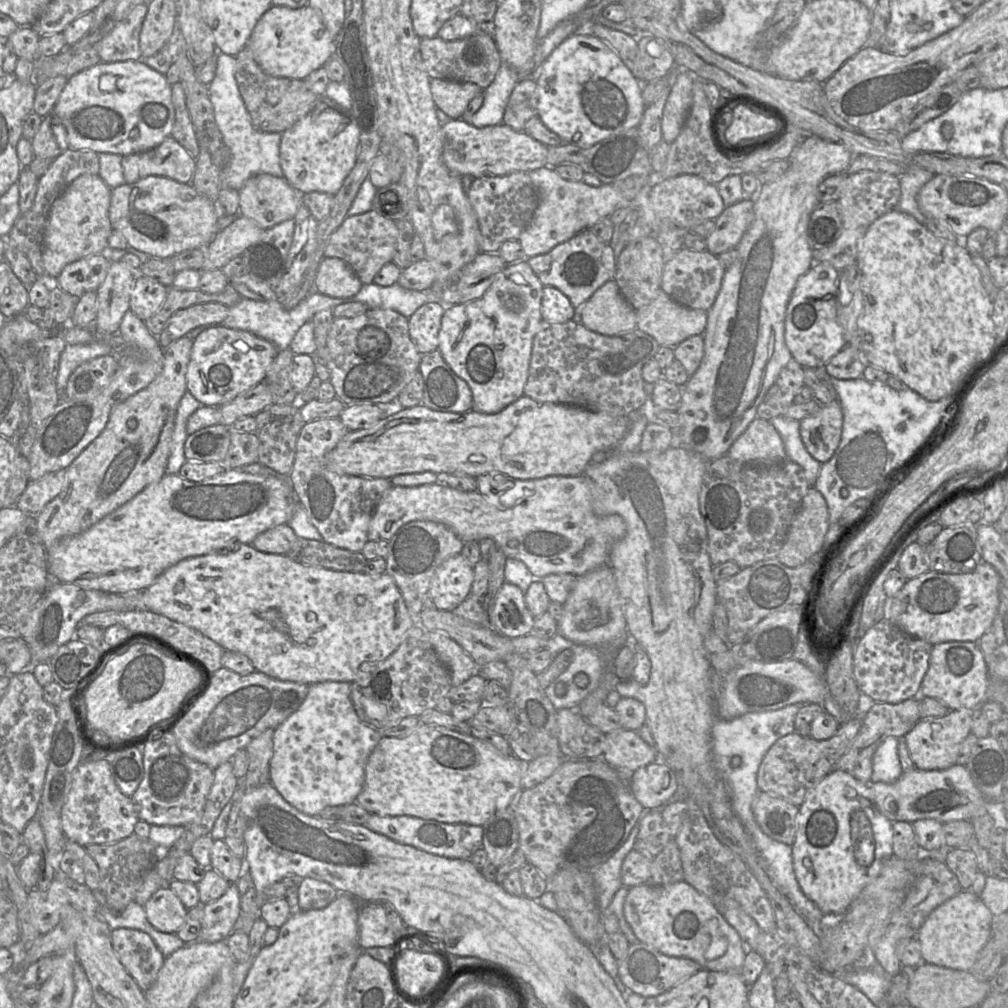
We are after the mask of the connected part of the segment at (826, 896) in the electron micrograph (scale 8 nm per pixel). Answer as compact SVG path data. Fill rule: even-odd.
M833 769L806 793L803 803L799 806L796 817L796 835L791 847L794 873L803 893L817 905L825 916L842 916L855 901L862 889L877 878L884 862L893 856L892 822L877 808L869 783L863 783L842 770Z

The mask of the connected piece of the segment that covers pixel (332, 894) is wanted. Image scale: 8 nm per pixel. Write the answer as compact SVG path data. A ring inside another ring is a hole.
M305 877L299 885L297 909L323 909L337 896L338 891L328 882Z

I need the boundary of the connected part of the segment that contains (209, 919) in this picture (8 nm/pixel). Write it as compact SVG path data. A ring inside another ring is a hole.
M230 883L219 899L203 905L204 917L198 941L226 941L241 913L240 897L236 883Z

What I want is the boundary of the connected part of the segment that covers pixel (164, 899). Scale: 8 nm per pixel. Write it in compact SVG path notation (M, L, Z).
M169 886L157 890L146 902L144 909L154 928L175 934L185 923L188 911Z

